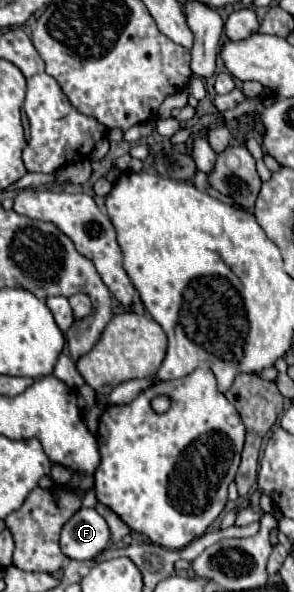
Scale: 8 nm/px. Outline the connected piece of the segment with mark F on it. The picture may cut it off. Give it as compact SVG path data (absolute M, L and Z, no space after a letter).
M81 508L63 526L59 546L71 560L91 560L111 540L105 518L95 508Z

